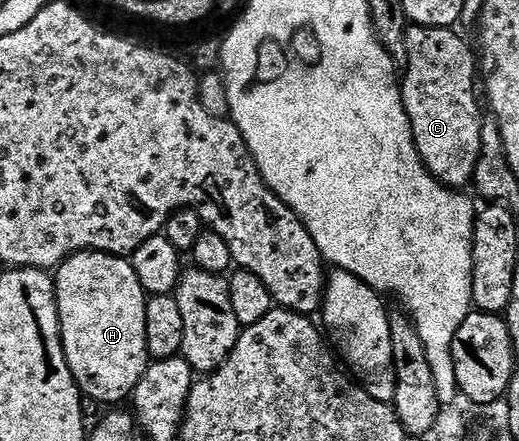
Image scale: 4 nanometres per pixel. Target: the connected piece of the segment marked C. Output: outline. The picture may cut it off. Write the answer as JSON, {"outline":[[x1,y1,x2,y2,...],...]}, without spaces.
{"outline":[[409,24,406,31,408,60,402,69,402,92,406,115,418,147,422,163,449,189,463,190,472,185,472,173,480,154,480,135,483,125,480,101,476,98,476,57,472,49,456,34,455,28]]}

